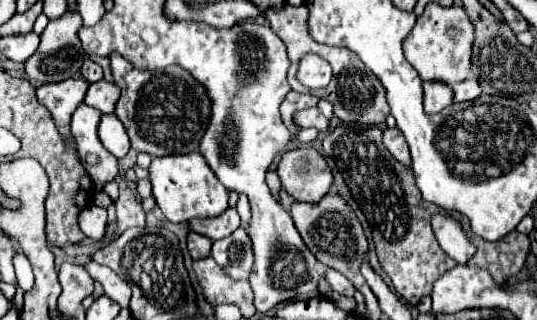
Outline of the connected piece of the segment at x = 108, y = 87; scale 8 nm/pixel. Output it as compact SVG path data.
M102 79L88 87L84 103L102 113L114 113L114 105L116 105L118 97L120 97L120 87Z

